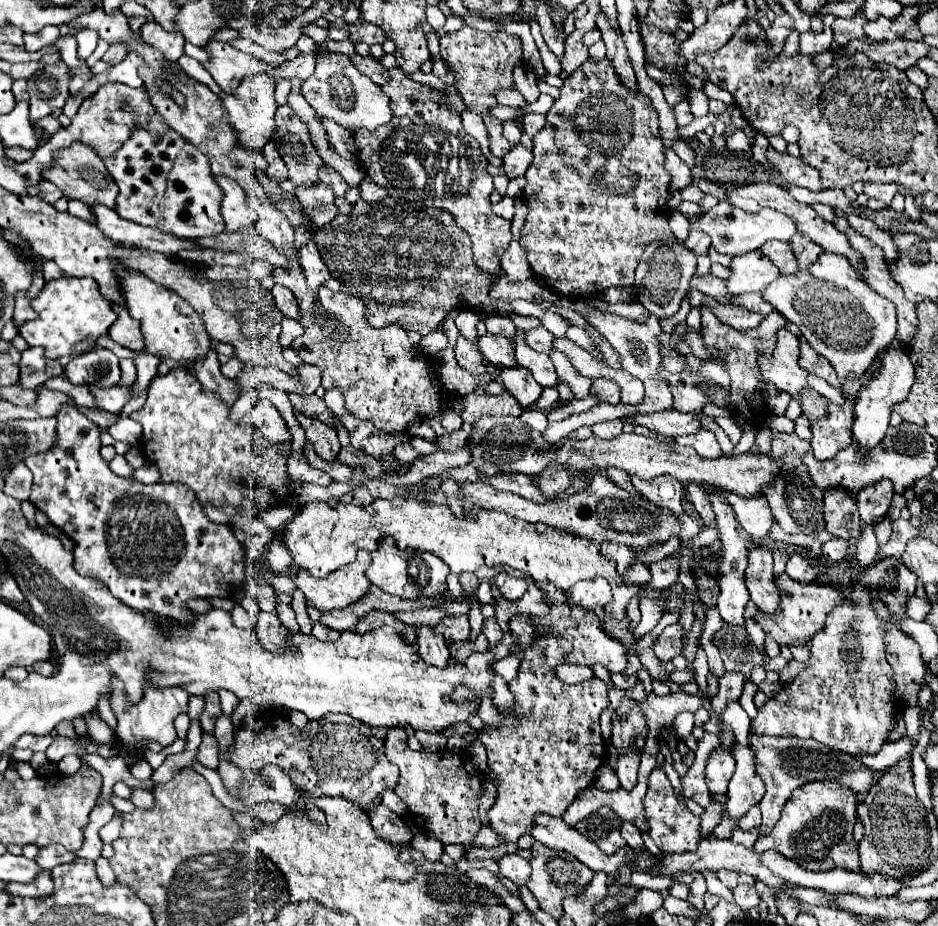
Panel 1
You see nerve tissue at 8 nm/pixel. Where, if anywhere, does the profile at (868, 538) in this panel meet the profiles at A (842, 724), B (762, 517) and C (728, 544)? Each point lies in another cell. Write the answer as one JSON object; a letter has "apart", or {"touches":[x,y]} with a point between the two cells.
{"A":{"touches":[869,565]},"B":"apart","C":"apart"}

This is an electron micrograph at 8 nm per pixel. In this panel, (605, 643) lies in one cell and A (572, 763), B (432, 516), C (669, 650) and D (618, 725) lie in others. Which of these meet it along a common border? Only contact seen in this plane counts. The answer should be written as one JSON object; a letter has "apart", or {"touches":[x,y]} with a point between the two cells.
{"A":{"touches":[571,646]},"B":{"touches":[607,632]},"C":"apart","D":"apart"}

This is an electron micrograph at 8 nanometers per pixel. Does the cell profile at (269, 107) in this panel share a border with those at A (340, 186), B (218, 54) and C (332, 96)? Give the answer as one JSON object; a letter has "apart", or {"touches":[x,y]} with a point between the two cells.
{"A":"apart","B":{"touches":[245,78]},"C":"apart"}

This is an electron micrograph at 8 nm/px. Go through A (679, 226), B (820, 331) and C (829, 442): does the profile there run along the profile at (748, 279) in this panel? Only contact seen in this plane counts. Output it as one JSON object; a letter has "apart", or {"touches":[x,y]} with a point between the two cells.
{"A":"apart","B":{"touches":[770,284]},"C":"apart"}

